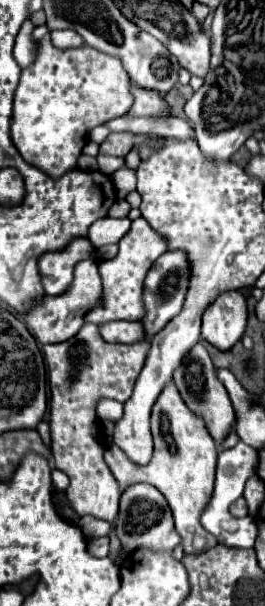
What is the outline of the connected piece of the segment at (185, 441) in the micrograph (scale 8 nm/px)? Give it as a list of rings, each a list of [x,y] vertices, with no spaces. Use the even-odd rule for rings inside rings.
[[[167,384],[161,396],[157,398],[150,416],[150,428],[153,432],[155,450],[149,464],[141,466],[131,462],[129,458],[115,460],[114,449],[108,449],[108,444],[105,448],[104,460],[111,472],[115,474],[121,488],[135,482],[147,482],[165,496],[173,512],[175,528],[177,528],[177,534],[181,536],[181,546],[185,554],[199,554],[207,551],[217,544],[217,538],[213,534],[207,534],[207,530],[203,530],[201,514],[207,508],[207,502],[211,500],[211,494],[213,494],[218,457],[217,444],[207,434],[203,420],[191,414],[191,410],[187,410],[175,384]]]

